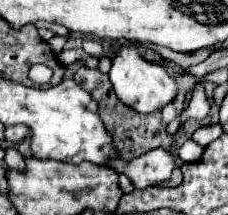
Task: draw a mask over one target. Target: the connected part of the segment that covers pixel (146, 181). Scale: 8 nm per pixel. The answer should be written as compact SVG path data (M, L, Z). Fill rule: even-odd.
M154 149L140 155L138 159L132 159L132 161L120 159L114 163L114 169L118 173L128 175L136 189L146 189L150 185L168 181L174 167L178 167L178 159L166 149Z

